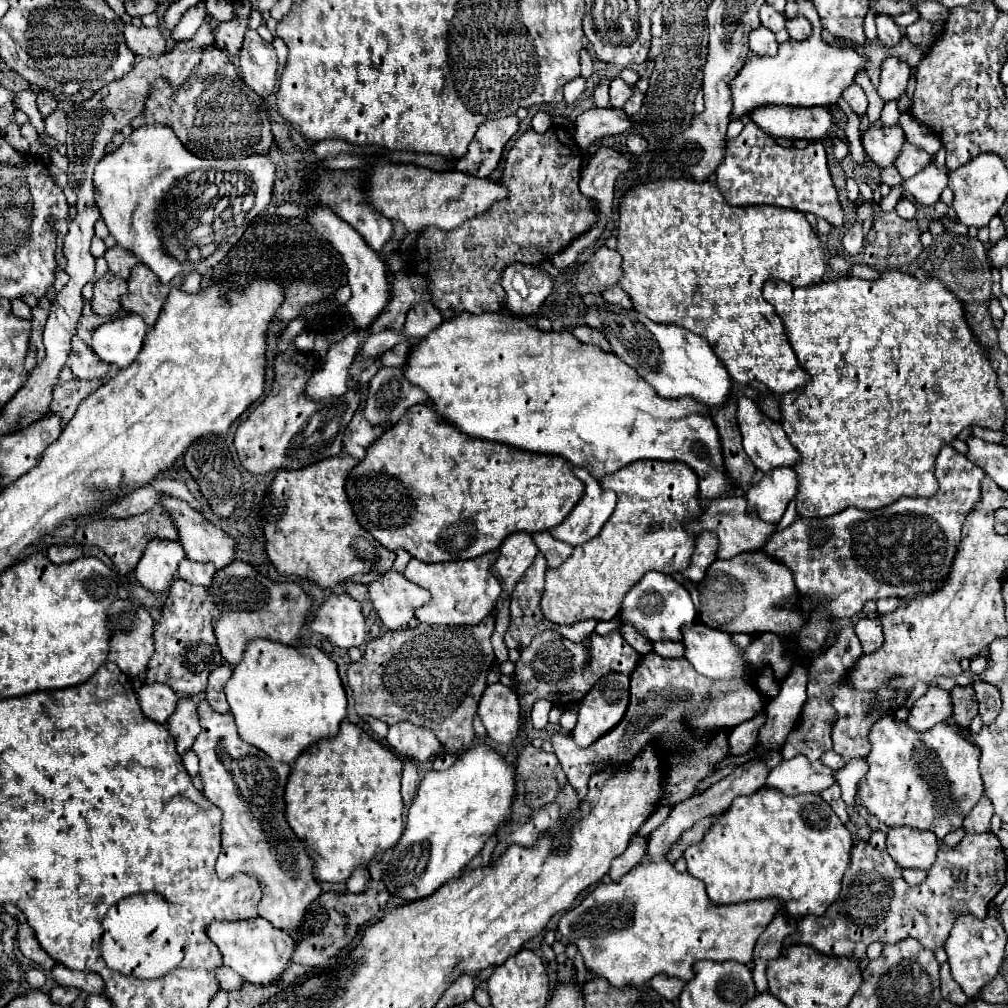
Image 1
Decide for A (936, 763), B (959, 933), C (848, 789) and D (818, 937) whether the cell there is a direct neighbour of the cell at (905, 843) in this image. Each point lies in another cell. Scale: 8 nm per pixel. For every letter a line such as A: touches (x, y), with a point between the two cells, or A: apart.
A: touches (916, 828)
B: apart
C: apart
D: touches (893, 859)

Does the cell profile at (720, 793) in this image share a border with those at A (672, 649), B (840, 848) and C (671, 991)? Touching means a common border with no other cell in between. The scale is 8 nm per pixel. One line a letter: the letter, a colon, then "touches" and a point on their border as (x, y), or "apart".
A: apart
B: touches (732, 902)
C: touches (668, 975)

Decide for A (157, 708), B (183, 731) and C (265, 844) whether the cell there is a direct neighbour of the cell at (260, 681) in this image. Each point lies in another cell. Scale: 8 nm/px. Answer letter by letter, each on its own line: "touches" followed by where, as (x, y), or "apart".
A: apart
B: apart
C: touches (255, 745)

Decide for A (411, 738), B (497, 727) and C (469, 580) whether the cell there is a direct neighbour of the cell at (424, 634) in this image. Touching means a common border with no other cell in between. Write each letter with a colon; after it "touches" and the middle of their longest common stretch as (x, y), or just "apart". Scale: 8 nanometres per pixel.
A: touches (421, 726)
B: touches (480, 698)
C: touches (453, 625)

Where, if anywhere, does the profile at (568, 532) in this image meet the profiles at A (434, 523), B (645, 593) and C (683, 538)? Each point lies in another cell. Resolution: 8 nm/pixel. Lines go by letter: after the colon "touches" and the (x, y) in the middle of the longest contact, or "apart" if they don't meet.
A: touches (576, 502)
B: apart
C: touches (607, 519)

